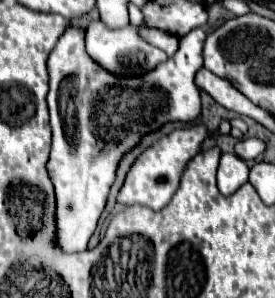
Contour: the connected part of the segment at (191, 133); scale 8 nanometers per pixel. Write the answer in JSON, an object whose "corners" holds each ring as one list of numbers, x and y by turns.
{"corners":[[194,124,188,128,174,130,168,136,162,136,160,140,156,140,130,166,130,170,124,178,124,184,116,196,116,202,124,204,124,206,140,204,140,206,148,206,152,210,162,210,176,194,176,190,180,186,180,178,186,170,186,164,194,158,194,154,198,154,202,150,202,142,206,140,206,136,208,136,208,128,204,124]]}

